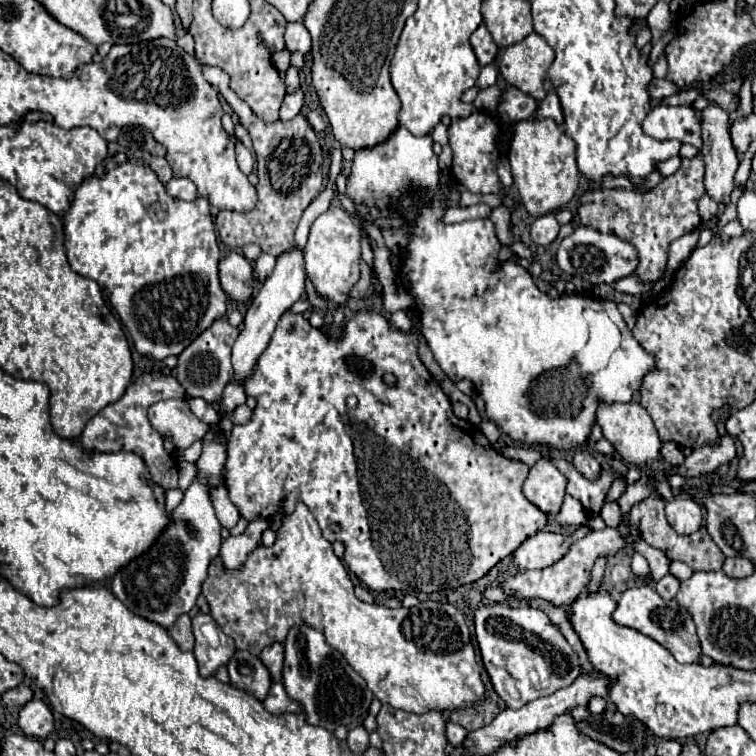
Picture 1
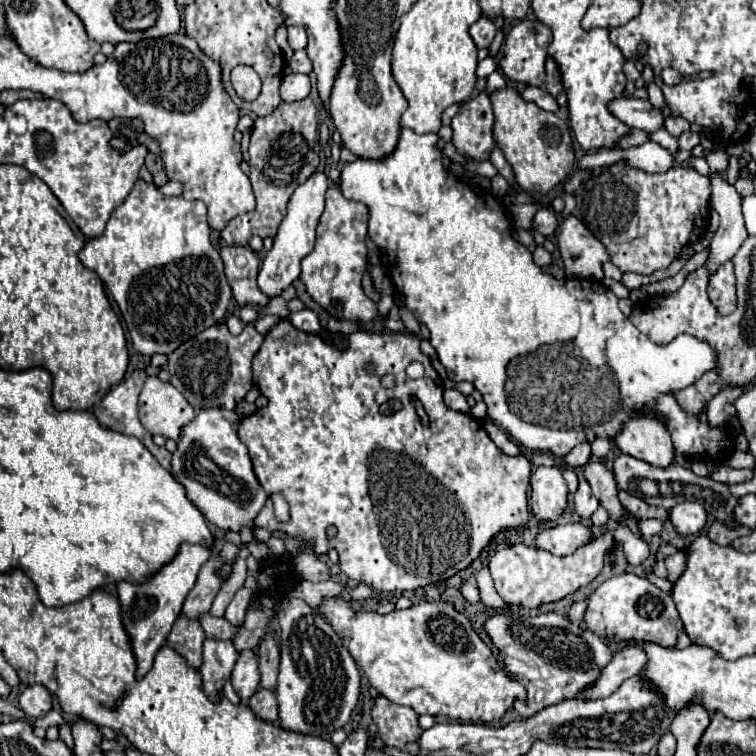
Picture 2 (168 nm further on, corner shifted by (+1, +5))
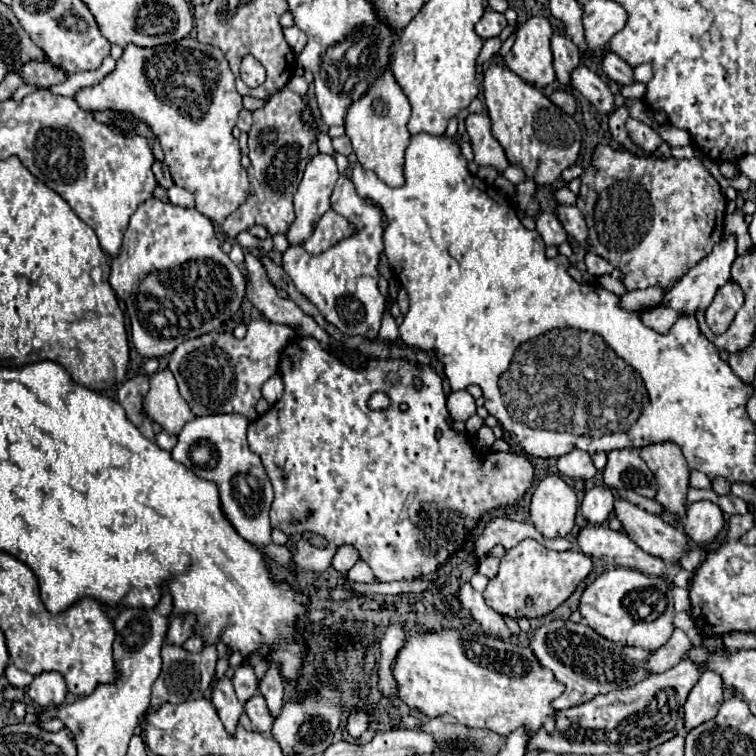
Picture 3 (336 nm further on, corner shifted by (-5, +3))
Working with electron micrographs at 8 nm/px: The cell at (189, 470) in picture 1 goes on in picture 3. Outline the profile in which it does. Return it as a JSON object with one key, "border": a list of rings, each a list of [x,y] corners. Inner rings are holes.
{"border":[[[208,415],[196,417],[178,435],[178,443],[172,449],[172,457],[192,469],[198,477],[214,481],[220,489],[220,499],[228,521],[246,541],[258,545],[270,559],[280,565],[292,561],[292,553],[286,546],[274,545],[270,539],[268,511],[272,505],[272,483],[264,471],[264,465],[256,453],[250,451],[246,441],[248,419],[240,415]]]}

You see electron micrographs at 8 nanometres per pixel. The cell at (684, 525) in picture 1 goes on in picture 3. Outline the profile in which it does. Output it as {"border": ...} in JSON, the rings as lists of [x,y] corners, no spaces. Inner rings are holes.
{"border":[[[698,501],[688,507],[684,517],[684,531],[694,543],[706,545],[718,537],[718,533],[724,529],[724,523],[722,509],[716,503]]]}

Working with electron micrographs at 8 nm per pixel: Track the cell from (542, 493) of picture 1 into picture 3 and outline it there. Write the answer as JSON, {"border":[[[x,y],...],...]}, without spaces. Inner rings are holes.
{"border":[[[558,475],[544,477],[532,493],[530,519],[546,539],[566,537],[574,529],[576,511],[576,493]]]}

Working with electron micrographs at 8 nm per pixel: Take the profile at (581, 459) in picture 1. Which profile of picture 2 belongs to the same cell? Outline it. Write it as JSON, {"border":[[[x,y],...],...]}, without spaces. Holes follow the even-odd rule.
{"border":[[[590,459],[584,465],[584,477],[590,483],[594,495],[600,499],[600,503],[606,507],[608,515],[616,521],[622,521],[624,517],[630,517],[624,507],[618,503],[618,487],[614,481],[612,471],[608,471],[598,459]]]}

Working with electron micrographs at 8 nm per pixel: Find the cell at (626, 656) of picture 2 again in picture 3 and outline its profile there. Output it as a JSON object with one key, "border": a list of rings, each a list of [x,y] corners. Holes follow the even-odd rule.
{"border":[[[674,629],[672,637],[660,649],[656,649],[654,655],[650,657],[652,673],[662,673],[662,671],[678,665],[690,649],[692,649],[692,643],[690,643],[688,635],[682,629]]]}

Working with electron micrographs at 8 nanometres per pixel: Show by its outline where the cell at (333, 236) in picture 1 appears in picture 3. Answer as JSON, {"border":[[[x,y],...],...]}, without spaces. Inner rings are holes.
{"border":[[[340,175],[334,193],[332,209],[344,215],[352,225],[358,227],[358,233],[342,239],[338,245],[330,247],[320,255],[310,255],[298,245],[290,245],[284,251],[282,267],[292,277],[296,289],[306,295],[342,335],[360,335],[366,339],[376,339],[386,299],[378,291],[378,259],[384,249],[382,243],[382,213],[376,205],[358,197],[352,181]]]}

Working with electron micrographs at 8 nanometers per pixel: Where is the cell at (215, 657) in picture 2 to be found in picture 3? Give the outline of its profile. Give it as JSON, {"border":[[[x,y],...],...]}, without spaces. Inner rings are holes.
{"border":[[[222,679],[214,685],[214,691],[212,691],[212,705],[216,707],[222,723],[224,723],[224,729],[234,735],[236,733],[236,727],[238,727],[238,719],[240,715],[244,713],[244,705],[238,701],[234,689],[232,689],[232,681],[230,679]]]}

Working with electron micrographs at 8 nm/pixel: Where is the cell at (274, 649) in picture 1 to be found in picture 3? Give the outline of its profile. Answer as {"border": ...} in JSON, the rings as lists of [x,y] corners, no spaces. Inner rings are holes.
{"border":[[[272,665],[266,671],[266,675],[264,675],[262,683],[260,683],[260,693],[264,695],[264,699],[268,703],[270,715],[276,717],[280,713],[282,705],[284,705],[284,701],[282,701],[282,697],[284,697],[284,681],[282,681],[282,675],[280,675],[276,665]]]}

